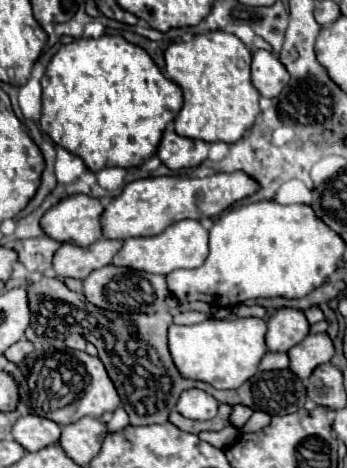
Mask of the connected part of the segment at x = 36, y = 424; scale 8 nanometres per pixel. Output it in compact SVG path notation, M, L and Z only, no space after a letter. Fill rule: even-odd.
M34 414L18 418L18 422L12 428L14 440L22 444L28 452L36 452L38 448L56 444L60 440L60 434L62 434L60 424Z

